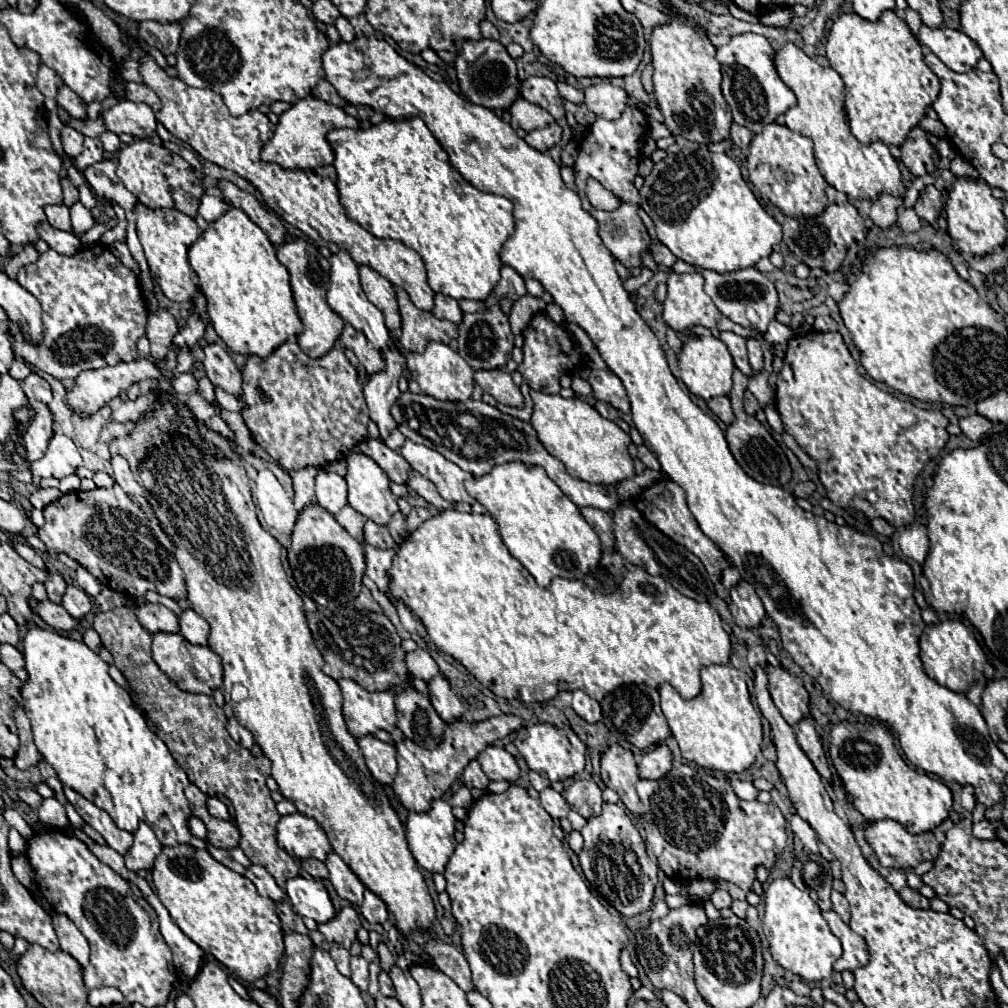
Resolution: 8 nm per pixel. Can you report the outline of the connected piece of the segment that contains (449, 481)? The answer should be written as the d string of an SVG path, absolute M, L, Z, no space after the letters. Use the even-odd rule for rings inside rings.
M405 440L405 444L399 448L399 454L411 464L411 468L415 468L425 478L429 478L435 484L437 492L447 502L451 504L457 504L457 502L473 504L475 502L475 498L469 496L465 490L465 480L471 480L471 474L463 472L457 464L453 464L439 452L423 444Z

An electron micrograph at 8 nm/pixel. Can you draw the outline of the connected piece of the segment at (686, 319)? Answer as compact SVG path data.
M669 272L669 280L667 280L667 298L663 302L663 320L675 330L675 332L683 332L691 326L705 326L711 330L731 330L741 338L761 338L763 332L759 332L757 328L743 328L731 320L727 320L713 304L713 300L705 294L703 290L703 276L699 272L691 272L691 274L677 274L677 272Z

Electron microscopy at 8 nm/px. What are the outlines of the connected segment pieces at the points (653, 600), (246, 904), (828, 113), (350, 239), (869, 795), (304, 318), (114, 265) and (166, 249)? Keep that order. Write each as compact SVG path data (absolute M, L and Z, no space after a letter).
M445 510L437 516L433 516L433 520L423 522L415 532L411 532L409 540L397 548L397 554L395 554L395 560L393 560L389 574L393 578L389 592L395 598L399 598L401 602L405 602L411 608L411 612L421 618L421 622L425 624L425 628L429 632L431 642L439 650L443 650L445 654L449 654L457 662L461 662L479 680L481 686L489 688L495 696L501 696L507 700L519 700L519 702L527 702L527 704L533 704L537 700L539 704L543 704L543 702L553 700L563 690L569 690L569 692L585 690L585 692L591 692L591 696L595 696L595 700L601 700L605 694L613 692L621 684L631 684L631 682L647 684L651 688L659 688L663 682L669 682L685 700L691 700L691 698L701 694L699 672L711 664L727 664L731 658L731 638L723 630L723 620L719 618L717 610L711 604L697 602L697 600L683 596L669 582L665 582L661 576L651 576L645 568L629 564L617 552L605 552L599 568L585 574L581 580L553 578L551 586L547 586L547 588L537 586L537 582L529 574L529 570L525 566L521 566L521 562L515 560L515 556L511 556L511 552L507 552L501 536L499 536L497 522L489 514L477 516L477 514L461 514L457 510Z
M181 844L177 848L165 846L153 866L153 886L159 900L169 910L171 920L181 928L181 932L189 936L199 948L213 954L239 980L253 982L279 968L285 946L281 922L275 912L275 902L271 898L259 896L257 888L245 876L219 864L207 850L197 850L189 844Z
M785 44L775 50L773 62L779 78L797 96L797 106L785 112L785 124L815 144L815 158L823 178L845 192L849 198L877 198L879 192L889 192L893 196L903 196L905 186L901 182L901 172L897 160L891 156L889 146L881 140L871 144L861 144L845 122L843 112L843 80L831 66L821 66L817 60L809 58L799 46Z
M147 54L141 62L141 76L145 84L157 92L161 98L161 110L157 112L157 120L179 140L187 142L201 158L213 162L221 168L233 170L239 176L247 178L265 198L267 206L279 214L285 222L299 228L305 236L309 236L315 244L329 248L331 252L347 250L351 258L359 266L369 266L385 276L393 286L401 286L407 290L411 302L425 312L431 312L435 306L435 292L427 284L427 270L423 258L397 240L383 240L361 228L355 220L351 220L339 200L337 186L329 178L321 178L317 174L309 174L303 170L283 170L277 164L263 164L259 160L259 152L263 144L273 136L275 124L269 122L265 114L259 110L251 110L243 116L231 116L221 96L207 88L191 88L183 84L179 78L167 78L167 74L155 64L155 60Z
M839 722L829 732L829 756L853 806L867 822L893 818L911 834L937 828L951 810L951 790L937 778L911 768L895 748L895 738L881 722Z
M303 238L285 242L281 248L277 248L277 258L291 274L291 284L295 284L293 298L295 298L295 304L297 304L299 318L305 326L305 330L297 336L297 342L307 356L321 358L335 346L335 342L339 340L339 336L345 328L343 318L337 312L333 312L331 306L325 300L327 280L329 280L329 260L317 250L315 244L305 242Z
M85 246L75 256L47 250L39 254L35 264L23 266L17 272L17 282L39 300L45 324L41 346L15 338L15 350L25 362L39 366L59 380L73 380L79 372L137 358L135 344L145 336L147 306L137 274L127 268L109 246Z
M137 204L135 210L137 210L137 236L143 244L145 258L155 282L169 300L189 302L197 290L197 278L187 260L189 246L199 238L199 228L195 220L183 216L179 210L149 210L143 204Z

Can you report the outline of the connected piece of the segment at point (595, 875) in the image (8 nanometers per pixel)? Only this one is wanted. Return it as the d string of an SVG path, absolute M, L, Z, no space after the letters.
M603 804L603 812L589 818L581 830L585 844L579 852L579 864L589 884L599 890L605 900L623 916L637 916L647 912L653 902L653 890L657 886L657 866L645 852L645 842L639 836L635 824L617 804Z

